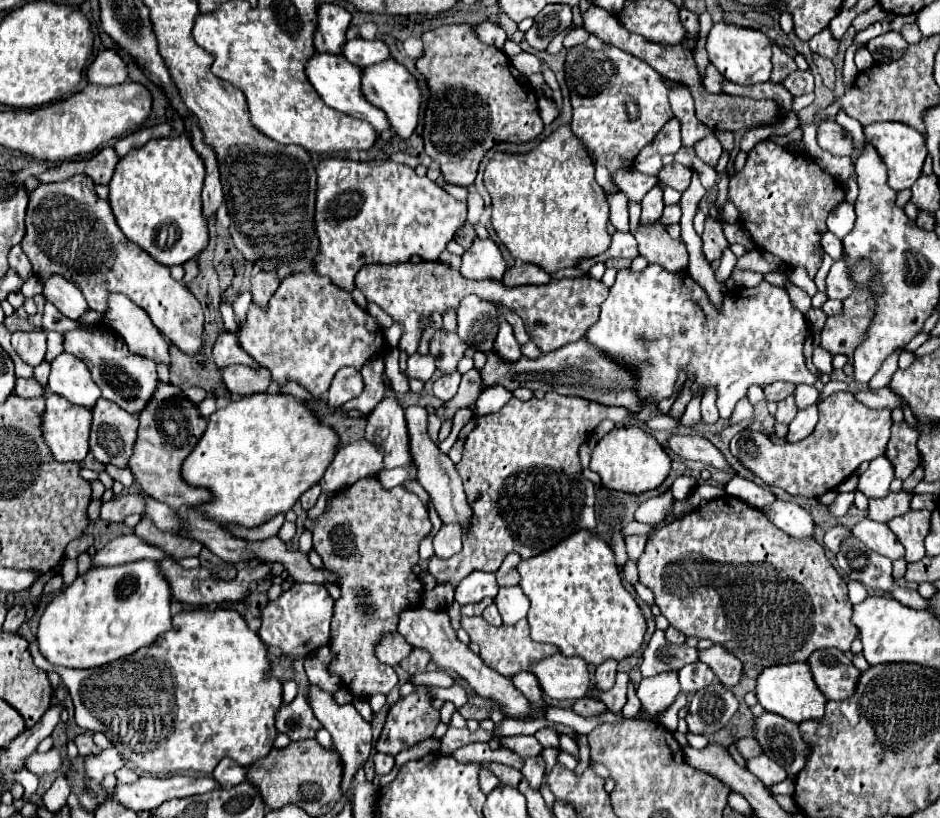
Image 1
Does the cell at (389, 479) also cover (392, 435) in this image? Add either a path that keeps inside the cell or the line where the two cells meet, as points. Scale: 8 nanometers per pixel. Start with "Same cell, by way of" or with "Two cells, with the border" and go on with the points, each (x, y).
Two cells, with the border (384, 468), (387, 470), (391, 470), (395, 468), (408, 468), (414, 465)

